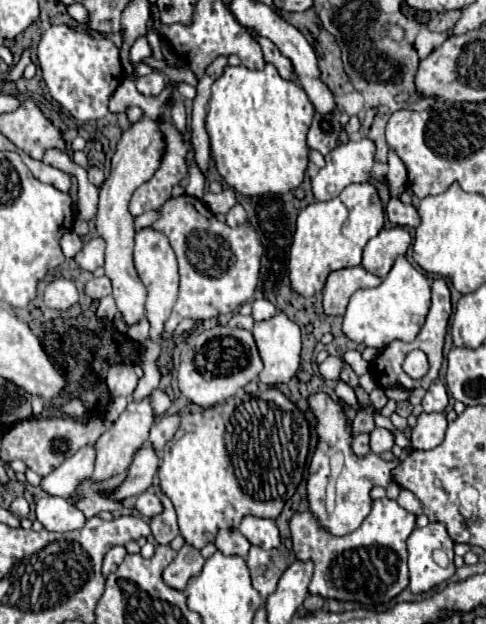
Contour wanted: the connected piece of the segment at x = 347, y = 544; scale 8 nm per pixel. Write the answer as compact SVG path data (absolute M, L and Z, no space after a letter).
M390 498L372 500L372 510L364 522L344 536L332 536L328 530L318 526L316 516L310 510L296 512L290 518L296 558L314 562L310 594L360 602L364 608L386 604L408 586L406 538L414 528L416 516Z

